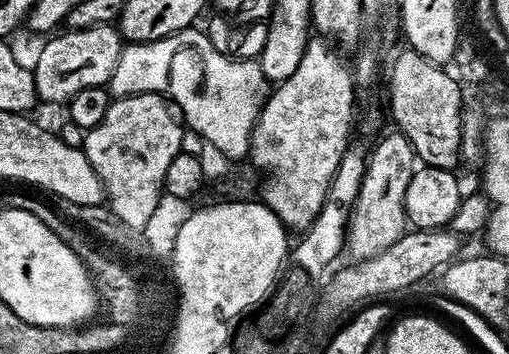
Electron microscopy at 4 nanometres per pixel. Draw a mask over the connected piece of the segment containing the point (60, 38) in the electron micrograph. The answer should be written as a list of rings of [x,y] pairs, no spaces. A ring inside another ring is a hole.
[[[102,23],[96,27],[76,27],[64,30],[64,35],[55,33],[51,39],[39,51],[39,56],[33,62],[35,73],[35,93],[40,100],[47,103],[66,104],[74,95],[81,93],[81,89],[90,87],[101,87],[110,84],[111,74],[117,65],[121,54],[121,36],[112,24]]]

